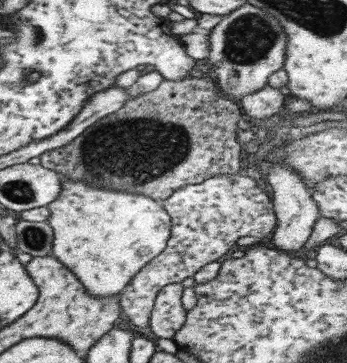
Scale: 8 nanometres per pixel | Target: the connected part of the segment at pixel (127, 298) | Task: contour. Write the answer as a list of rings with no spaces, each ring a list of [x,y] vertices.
[[[235,174],[211,176],[201,183],[187,184],[176,189],[169,197],[159,201],[166,214],[170,217],[170,236],[166,246],[151,261],[148,261],[139,271],[133,275],[130,282],[118,295],[118,307],[123,315],[137,328],[149,325],[149,317],[158,291],[171,283],[180,283],[183,279],[197,273],[203,265],[217,261],[221,255],[225,255],[239,237],[257,237],[265,240],[272,236],[276,226],[276,217],[272,210],[272,201],[257,188],[253,178]]]

